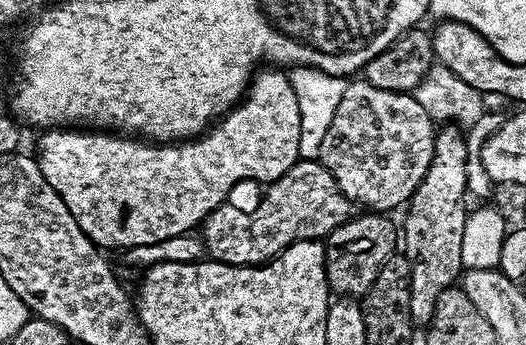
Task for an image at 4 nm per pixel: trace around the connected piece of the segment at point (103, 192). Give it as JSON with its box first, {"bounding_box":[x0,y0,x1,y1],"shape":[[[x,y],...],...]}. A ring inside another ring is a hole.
{"bounding_box":[34,71,300,250],"shape":[[[257,71],[253,75],[246,95],[231,112],[224,113],[208,131],[183,142],[149,142],[128,134],[113,134],[108,130],[65,130],[53,126],[41,131],[36,144],[34,163],[42,178],[66,202],[66,210],[74,214],[74,222],[101,250],[150,247],[168,238],[189,235],[199,229],[218,205],[225,203],[235,184],[243,180],[271,182],[282,178],[290,166],[300,159],[300,115],[294,86],[283,71]]]}

